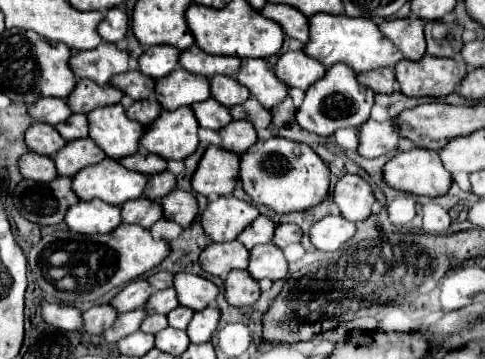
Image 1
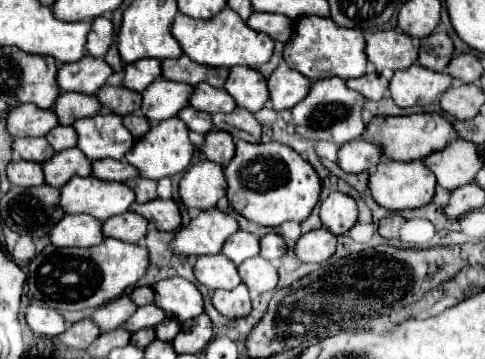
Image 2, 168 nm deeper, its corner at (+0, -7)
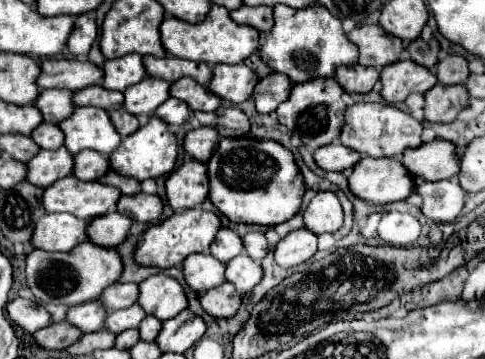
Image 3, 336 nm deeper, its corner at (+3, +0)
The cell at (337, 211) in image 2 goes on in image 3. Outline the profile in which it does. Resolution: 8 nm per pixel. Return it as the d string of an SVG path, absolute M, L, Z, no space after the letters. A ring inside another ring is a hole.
M319 192L303 210L305 228L313 234L337 232L343 224L343 210L333 192Z

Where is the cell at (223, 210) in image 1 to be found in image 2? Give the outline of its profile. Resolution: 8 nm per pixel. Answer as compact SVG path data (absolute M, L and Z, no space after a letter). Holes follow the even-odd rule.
M218 207L200 211L188 227L182 227L174 241L172 251L184 257L192 255L218 255L224 241L240 229L238 221L220 211Z

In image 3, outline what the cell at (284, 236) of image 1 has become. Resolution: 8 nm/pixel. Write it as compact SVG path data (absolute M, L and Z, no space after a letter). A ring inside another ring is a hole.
M249 232L243 236L243 248L247 250L247 256L255 262L261 262L265 254L269 252L267 238L261 232Z

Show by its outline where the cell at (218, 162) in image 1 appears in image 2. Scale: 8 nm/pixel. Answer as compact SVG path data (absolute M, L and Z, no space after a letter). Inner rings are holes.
M198 161L180 181L180 197L186 207L210 209L226 195L224 167L212 161Z

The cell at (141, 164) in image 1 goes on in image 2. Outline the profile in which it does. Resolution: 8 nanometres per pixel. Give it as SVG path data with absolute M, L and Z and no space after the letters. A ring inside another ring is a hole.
M114 159L94 161L92 171L98 179L104 179L104 181L126 181L126 179L140 175L134 165L130 165L126 161L114 161Z

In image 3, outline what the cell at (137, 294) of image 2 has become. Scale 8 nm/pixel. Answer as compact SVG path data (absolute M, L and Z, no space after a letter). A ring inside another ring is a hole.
M115 282L111 286L107 286L101 296L99 296L99 302L101 306L107 310L107 312L115 312L115 310L121 310L121 308L127 308L131 304L137 302L137 286L135 284L121 284L121 282Z

